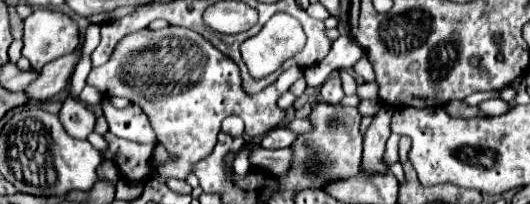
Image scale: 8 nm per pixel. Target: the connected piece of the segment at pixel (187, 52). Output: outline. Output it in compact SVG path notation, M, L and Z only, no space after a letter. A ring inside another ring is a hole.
M164 27L160 31L142 29L120 39L108 63L92 67L86 83L106 97L124 97L142 107L158 141L162 141L176 159L154 171L154 179L166 183L168 179L184 179L192 173L192 163L212 151L220 123L226 117L242 117L248 137L262 137L278 127L284 111L276 101L300 77L304 77L304 69L298 65L290 67L262 93L246 97L240 89L240 69L232 59L186 27Z

